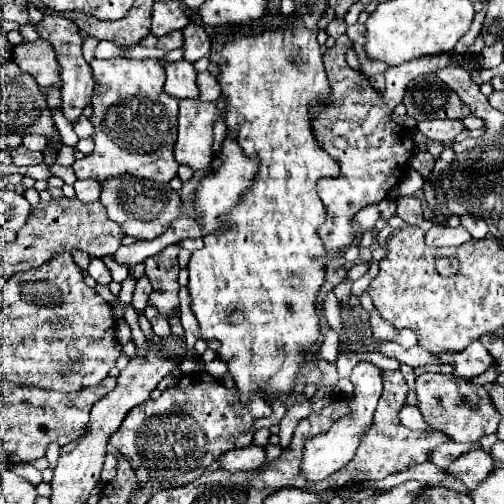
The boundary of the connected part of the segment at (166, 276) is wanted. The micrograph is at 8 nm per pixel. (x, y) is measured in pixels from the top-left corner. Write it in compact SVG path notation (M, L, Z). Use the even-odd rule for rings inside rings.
M169 245L165 251L145 259L145 275L149 277L153 285L153 293L149 297L149 303L169 321L173 313L179 309L179 245Z

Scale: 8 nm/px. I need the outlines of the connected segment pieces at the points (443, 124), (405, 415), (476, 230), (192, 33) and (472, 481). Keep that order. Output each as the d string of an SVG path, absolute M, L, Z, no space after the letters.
M437 119L437 121L421 121L417 129L435 141L453 141L465 129L465 125L461 121Z
M404 406L399 413L399 418L402 424L411 430L429 431L429 427L425 427L425 423L423 423L419 409L415 406Z
M463 215L461 217L461 225L473 235L473 239L485 239L489 229L487 229L487 223L481 221L481 219L475 219L471 215Z
M191 23L189 27L185 27L185 29L183 29L183 37L185 37L185 45L183 45L183 49L185 49L183 59L185 59L185 61L195 63L197 59L205 57L205 55L211 51L209 37L207 37L207 33L205 33L199 25Z
M475 449L475 451L455 459L447 471L453 477L459 477L469 489L477 489L481 485L481 481L489 473L493 473L493 461L481 449Z

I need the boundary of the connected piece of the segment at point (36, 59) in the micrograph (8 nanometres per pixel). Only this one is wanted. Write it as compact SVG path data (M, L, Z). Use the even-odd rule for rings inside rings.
M43 39L17 45L13 51L13 61L21 71L29 73L39 87L53 87L59 81L59 65L53 47Z

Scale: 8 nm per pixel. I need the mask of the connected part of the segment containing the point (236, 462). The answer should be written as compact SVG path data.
M249 445L245 449L233 449L229 453L223 453L217 461L219 461L221 469L225 469L229 473L255 471L265 461L265 449L257 447L257 445Z

